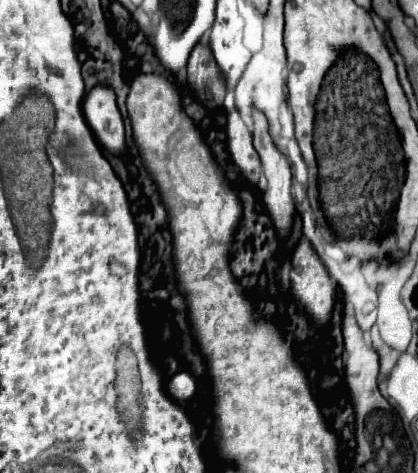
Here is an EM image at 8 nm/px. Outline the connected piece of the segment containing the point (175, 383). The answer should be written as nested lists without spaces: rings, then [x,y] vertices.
[[[188,372],[176,374],[170,382],[168,382],[168,392],[174,400],[188,400],[190,396],[194,396],[196,392],[196,382]]]

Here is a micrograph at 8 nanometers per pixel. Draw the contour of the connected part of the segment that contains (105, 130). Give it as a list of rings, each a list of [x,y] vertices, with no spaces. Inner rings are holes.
[[[108,86],[92,88],[82,108],[98,142],[126,142],[124,122],[116,108],[116,96]]]

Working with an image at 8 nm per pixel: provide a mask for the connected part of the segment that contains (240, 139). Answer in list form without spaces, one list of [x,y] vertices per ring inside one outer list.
[[[236,108],[228,110],[226,130],[228,130],[228,150],[234,164],[240,168],[244,178],[256,184],[260,178],[260,158],[258,158],[258,152],[254,150],[252,134]]]

